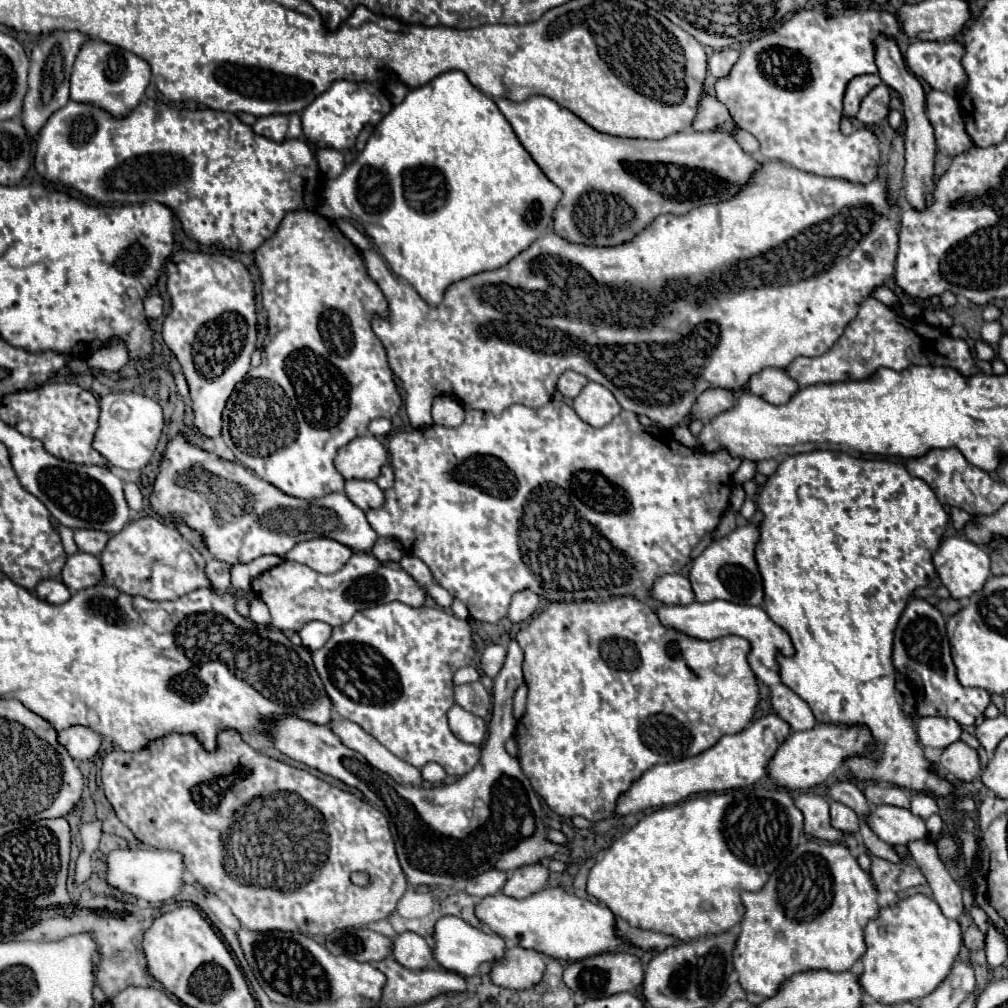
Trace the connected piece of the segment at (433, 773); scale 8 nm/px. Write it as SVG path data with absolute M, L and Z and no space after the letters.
M426 764L424 766L424 780L426 782L442 782L446 778L446 772L440 764Z

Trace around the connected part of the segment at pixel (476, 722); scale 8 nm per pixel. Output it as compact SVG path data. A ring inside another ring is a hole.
M454 704L448 710L448 724L452 734L466 742L466 744L474 744L474 746L482 745L487 735L487 722L480 716L474 716L472 712L466 712L464 708L460 708L458 704Z

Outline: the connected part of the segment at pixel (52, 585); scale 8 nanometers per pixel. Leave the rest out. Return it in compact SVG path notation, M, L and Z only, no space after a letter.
M42 580L36 588L36 594L40 600L50 602L50 604L64 604L70 598L68 588L64 588L60 580Z

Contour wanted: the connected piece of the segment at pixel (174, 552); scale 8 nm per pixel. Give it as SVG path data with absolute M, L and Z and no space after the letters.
M156 518L134 520L126 524L120 532L112 534L106 548L100 554L100 564L102 564L102 574L104 574L102 584L114 586L120 592L130 594L130 596L144 596L150 600L178 600L180 596L196 588L208 586L208 578L204 576L204 556L196 552L196 548L192 548L192 544L188 544L180 536L180 532L176 532L176 528Z

